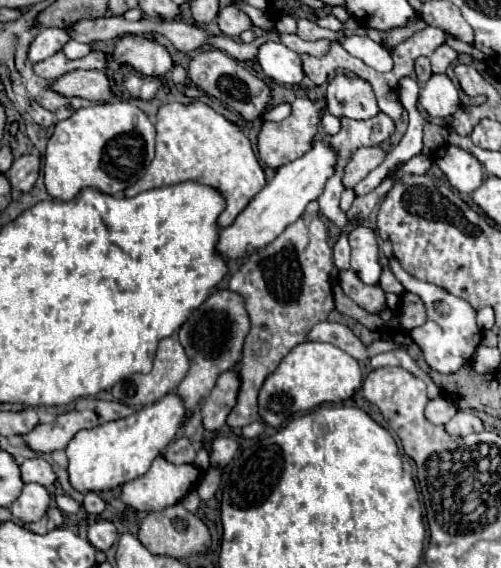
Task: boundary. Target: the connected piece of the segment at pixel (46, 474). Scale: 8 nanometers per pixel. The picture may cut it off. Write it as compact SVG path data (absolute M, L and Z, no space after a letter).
M34 457L34 459L26 459L22 465L22 481L24 483L40 483L44 487L50 487L56 483L56 473L52 469L52 465L42 459L42 457Z

